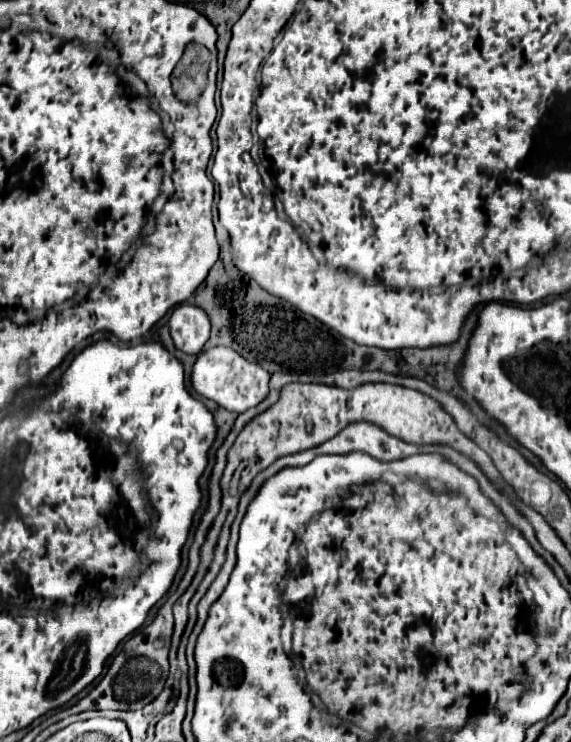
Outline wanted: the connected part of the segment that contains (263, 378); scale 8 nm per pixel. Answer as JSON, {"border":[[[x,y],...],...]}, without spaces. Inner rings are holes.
{"border":[[[214,346],[204,350],[196,358],[190,374],[190,382],[196,392],[200,392],[204,398],[210,398],[222,408],[232,412],[244,412],[256,406],[258,402],[262,402],[268,394],[268,380],[270,374],[262,366],[250,364],[246,358],[240,358],[236,350],[226,346]]]}

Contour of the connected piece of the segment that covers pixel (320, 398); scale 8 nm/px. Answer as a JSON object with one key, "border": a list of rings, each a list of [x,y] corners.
{"border":[[[290,382],[280,390],[280,398],[276,404],[254,416],[238,434],[236,442],[228,450],[226,456],[226,468],[220,480],[220,488],[224,492],[238,492],[234,490],[234,478],[254,478],[260,470],[270,466],[278,456],[300,452],[314,448],[328,438],[336,436],[348,422],[352,420],[370,420],[388,430],[388,434],[394,434],[396,438],[404,438],[412,444],[450,444],[452,448],[468,454],[478,462],[484,472],[492,478],[498,478],[498,472],[490,460],[490,456],[480,450],[470,438],[466,438],[452,416],[428,394],[396,386],[388,382],[368,382],[360,384],[356,388],[340,388],[340,386],[328,386],[320,382]]]}

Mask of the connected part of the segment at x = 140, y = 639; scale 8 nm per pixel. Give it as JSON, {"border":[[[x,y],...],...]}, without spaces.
{"border":[[[170,596],[158,608],[150,626],[140,628],[138,632],[134,632],[132,638],[128,638],[124,642],[120,654],[116,654],[112,658],[106,674],[88,692],[88,696],[78,700],[72,708],[52,714],[54,722],[62,720],[64,716],[78,714],[78,712],[84,712],[84,710],[140,710],[148,702],[152,702],[156,698],[156,694],[160,694],[160,690],[164,688],[164,682],[166,682],[166,676],[168,676],[168,648],[170,648],[170,636],[172,636],[172,628],[174,628],[172,604],[174,604],[174,598]]]}

